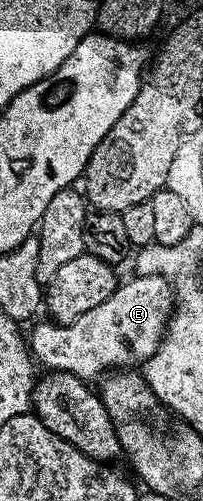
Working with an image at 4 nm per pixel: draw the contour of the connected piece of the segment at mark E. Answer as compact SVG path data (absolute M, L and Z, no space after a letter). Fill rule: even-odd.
M138 274L131 282L123 281L104 304L96 304L92 312L84 312L80 320L72 320L72 324L60 326L53 320L45 320L28 334L28 350L39 367L47 371L68 372L72 376L83 380L97 379L105 375L111 368L138 368L154 355L166 335L166 323L168 321L168 302L166 306L166 294L168 298L168 283L165 278Z

